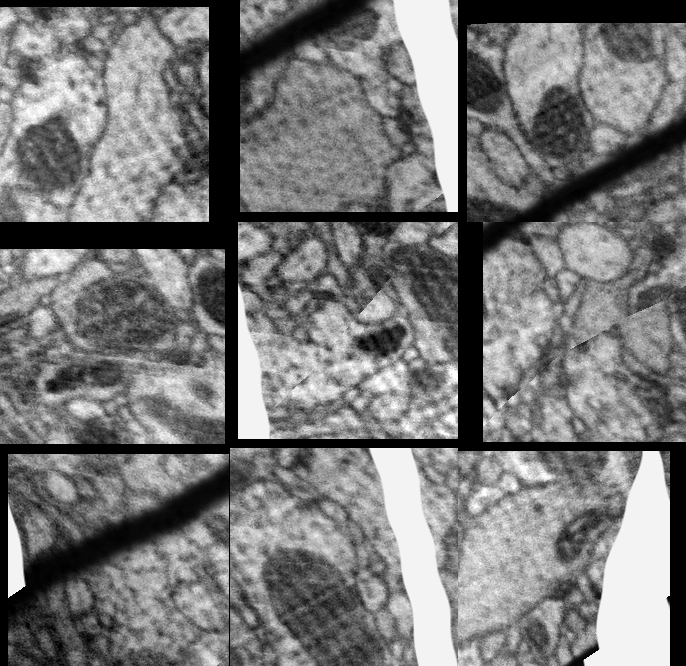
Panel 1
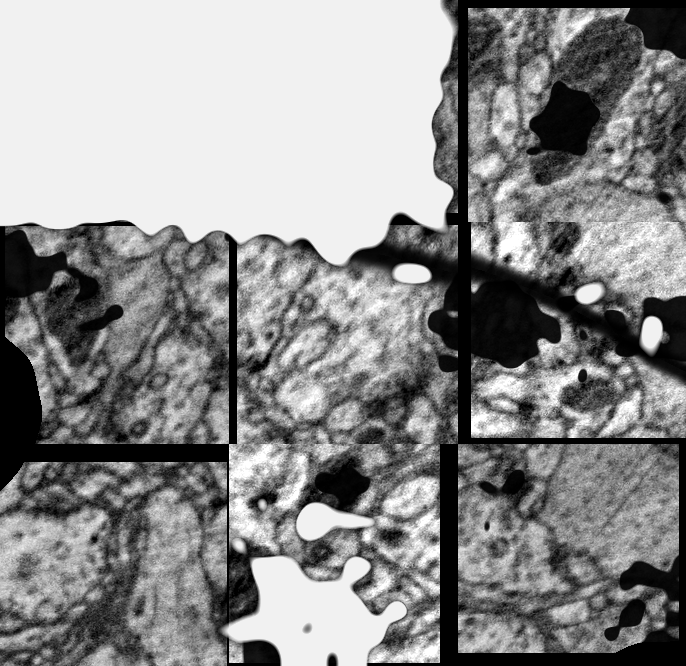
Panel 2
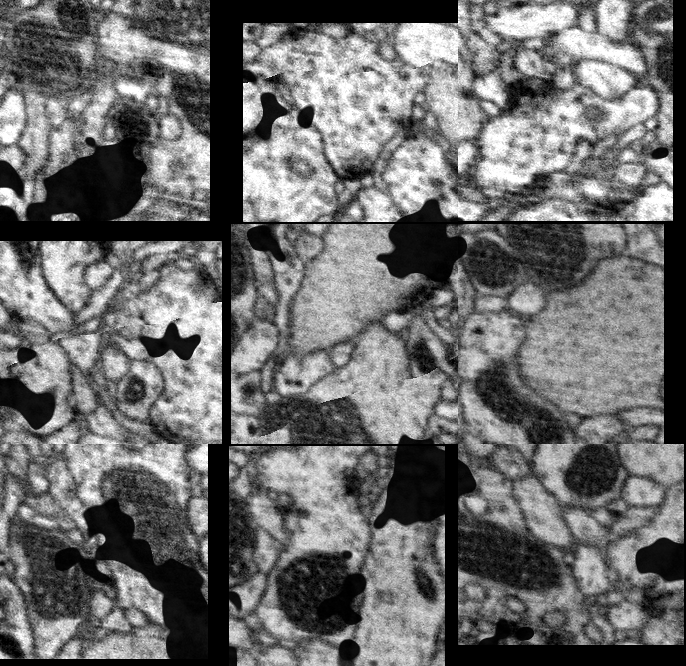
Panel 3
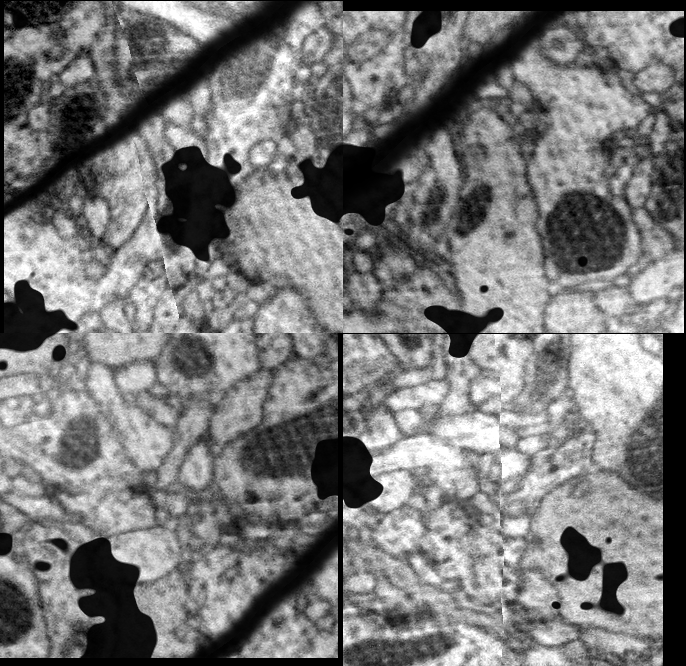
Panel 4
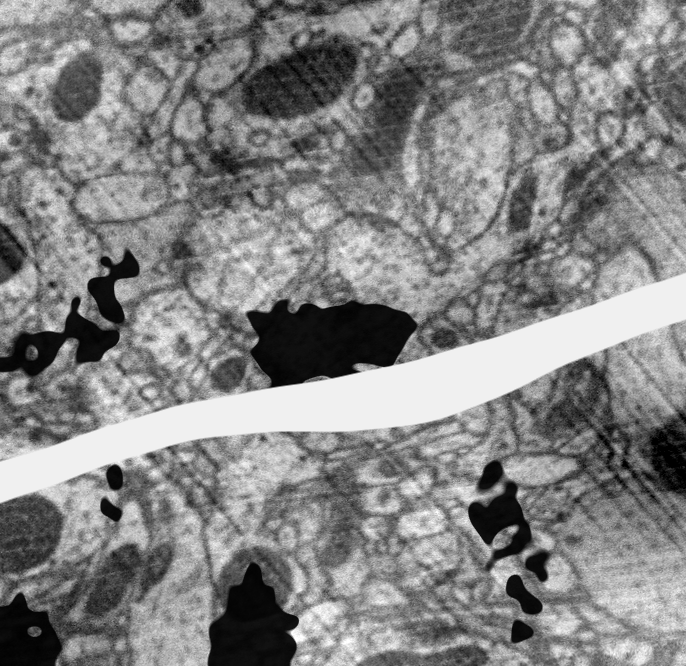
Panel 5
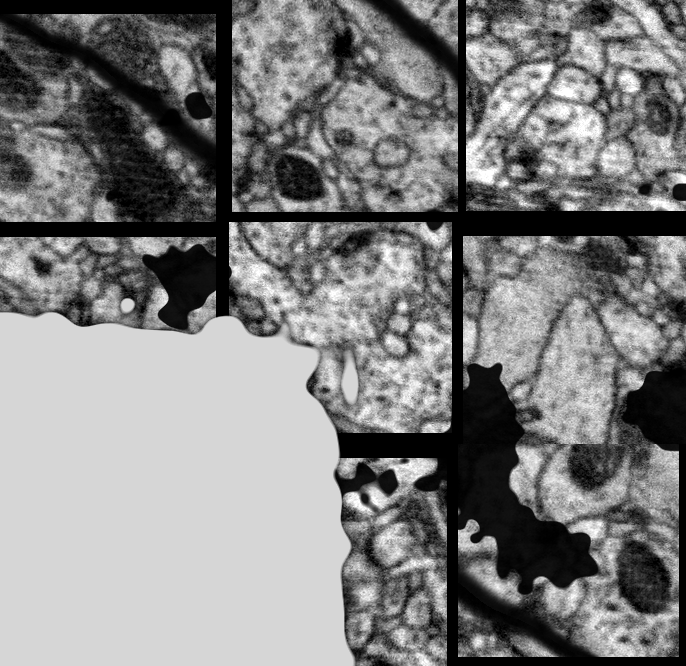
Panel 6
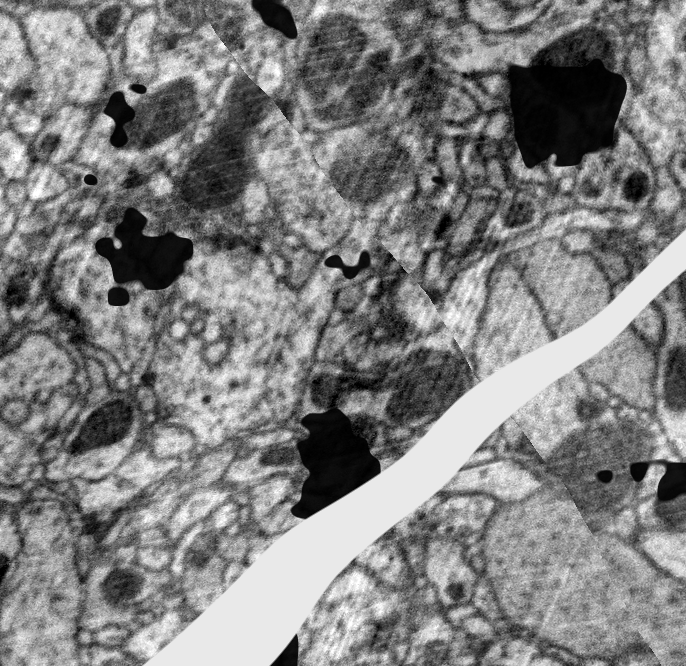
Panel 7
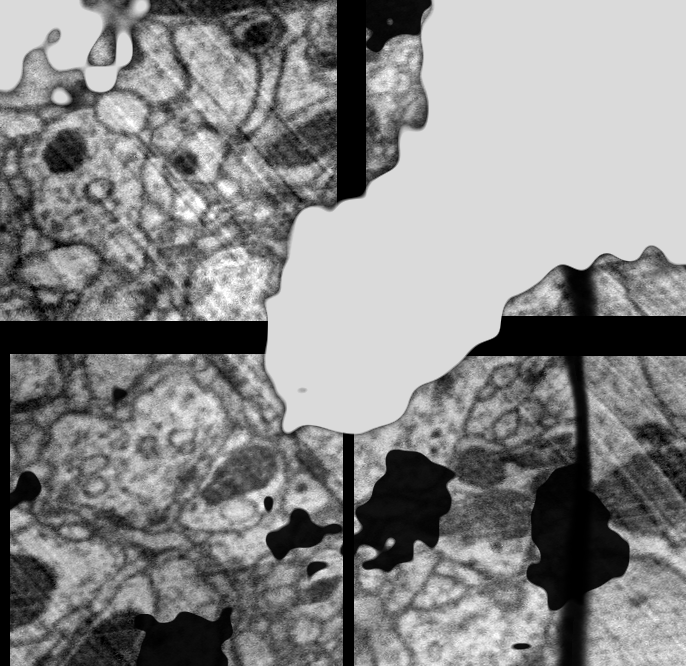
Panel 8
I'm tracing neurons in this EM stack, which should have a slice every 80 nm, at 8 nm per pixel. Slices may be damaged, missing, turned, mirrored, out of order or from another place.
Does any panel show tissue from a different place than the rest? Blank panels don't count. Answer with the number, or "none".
none

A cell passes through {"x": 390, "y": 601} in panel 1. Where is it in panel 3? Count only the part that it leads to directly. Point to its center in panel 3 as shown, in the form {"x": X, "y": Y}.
{"x": 11, "y": 118}

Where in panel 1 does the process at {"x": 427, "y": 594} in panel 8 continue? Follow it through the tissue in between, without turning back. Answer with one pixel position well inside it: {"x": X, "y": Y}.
{"x": 331, "y": 325}

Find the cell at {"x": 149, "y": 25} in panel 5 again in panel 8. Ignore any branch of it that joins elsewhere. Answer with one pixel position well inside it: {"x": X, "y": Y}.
{"x": 123, "y": 112}

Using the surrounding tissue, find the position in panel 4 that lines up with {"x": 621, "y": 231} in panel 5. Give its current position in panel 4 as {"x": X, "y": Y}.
{"x": 275, "y": 258}

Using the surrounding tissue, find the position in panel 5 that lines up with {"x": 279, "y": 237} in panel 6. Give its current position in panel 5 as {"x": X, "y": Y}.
{"x": 465, "y": 216}

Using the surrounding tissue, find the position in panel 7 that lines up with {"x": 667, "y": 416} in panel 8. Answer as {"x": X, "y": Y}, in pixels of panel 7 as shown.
{"x": 589, "y": 387}

